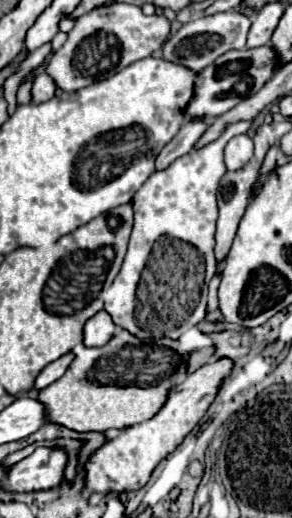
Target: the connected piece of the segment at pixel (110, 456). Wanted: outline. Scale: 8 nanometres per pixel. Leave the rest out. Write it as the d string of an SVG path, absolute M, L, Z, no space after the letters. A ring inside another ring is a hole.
M227 358L201 366L197 372L189 374L183 384L175 386L175 390L171 388L167 402L151 420L125 428L115 438L107 440L101 448L97 448L85 462L85 490L107 494L107 492L133 492L143 488L155 466L169 452L173 452L181 444L181 440L195 428L195 424L203 418L203 414L207 412L209 404L213 402L219 390L219 384L231 372L231 368L233 362Z

